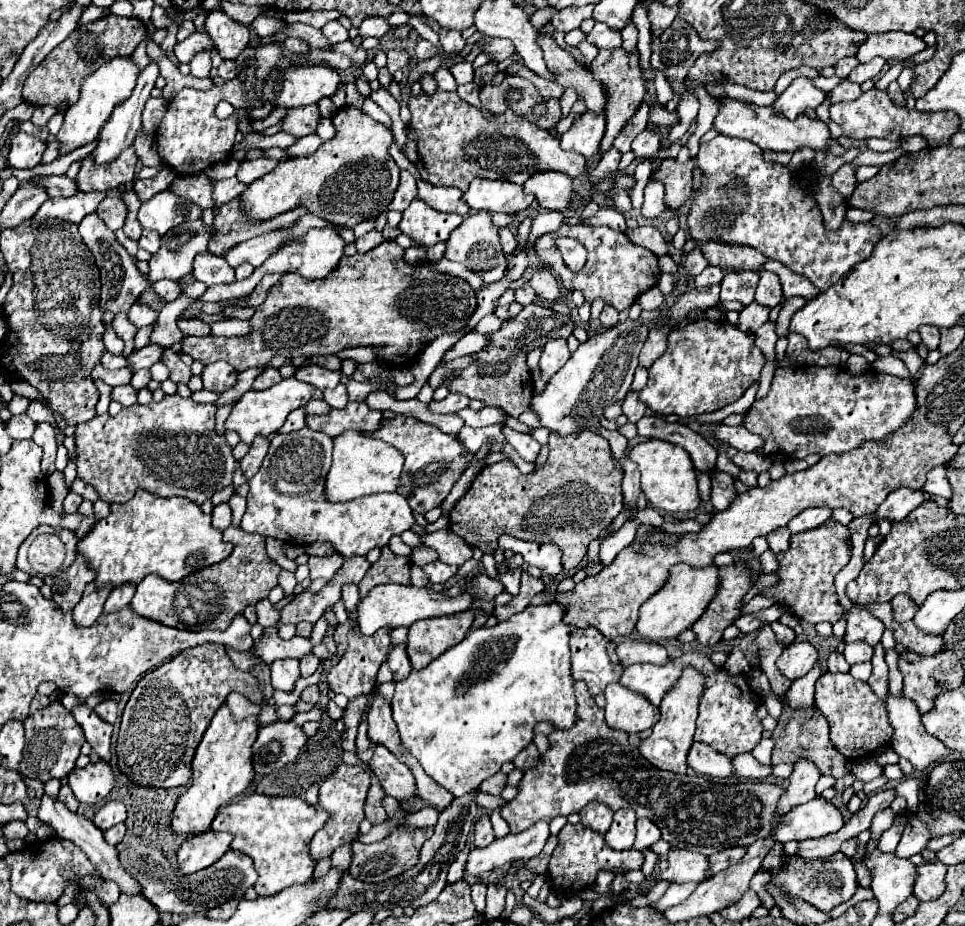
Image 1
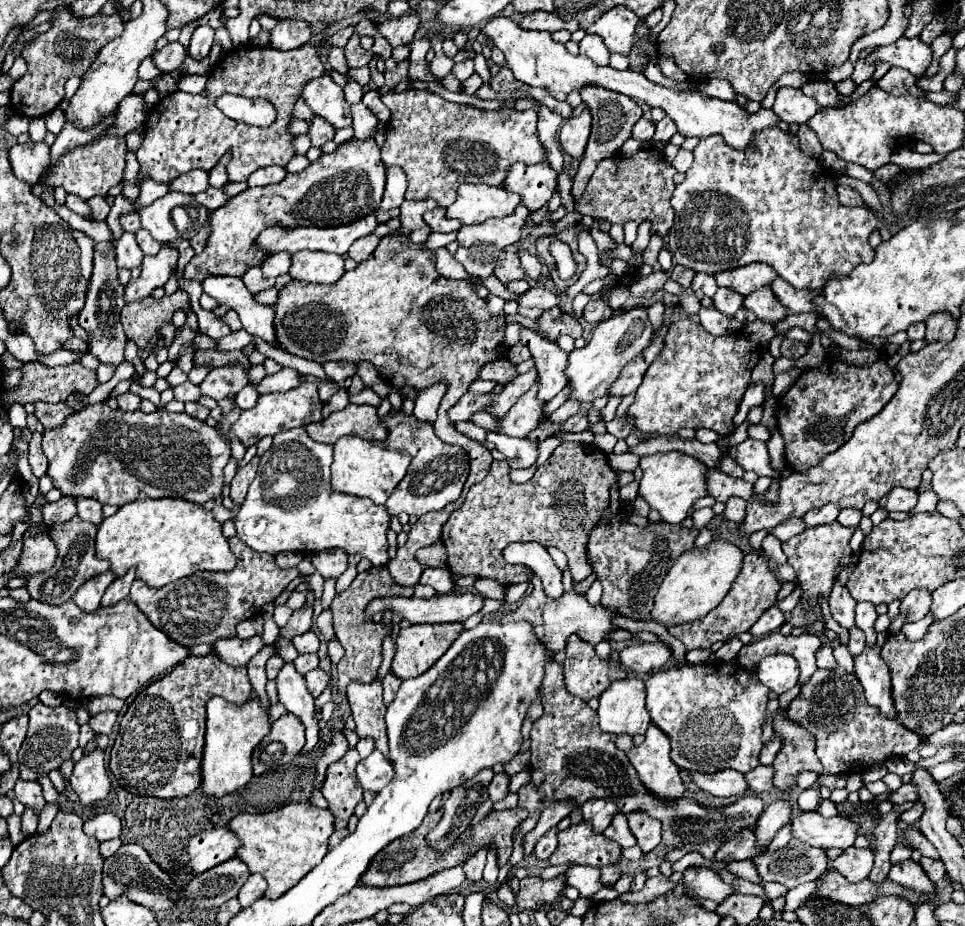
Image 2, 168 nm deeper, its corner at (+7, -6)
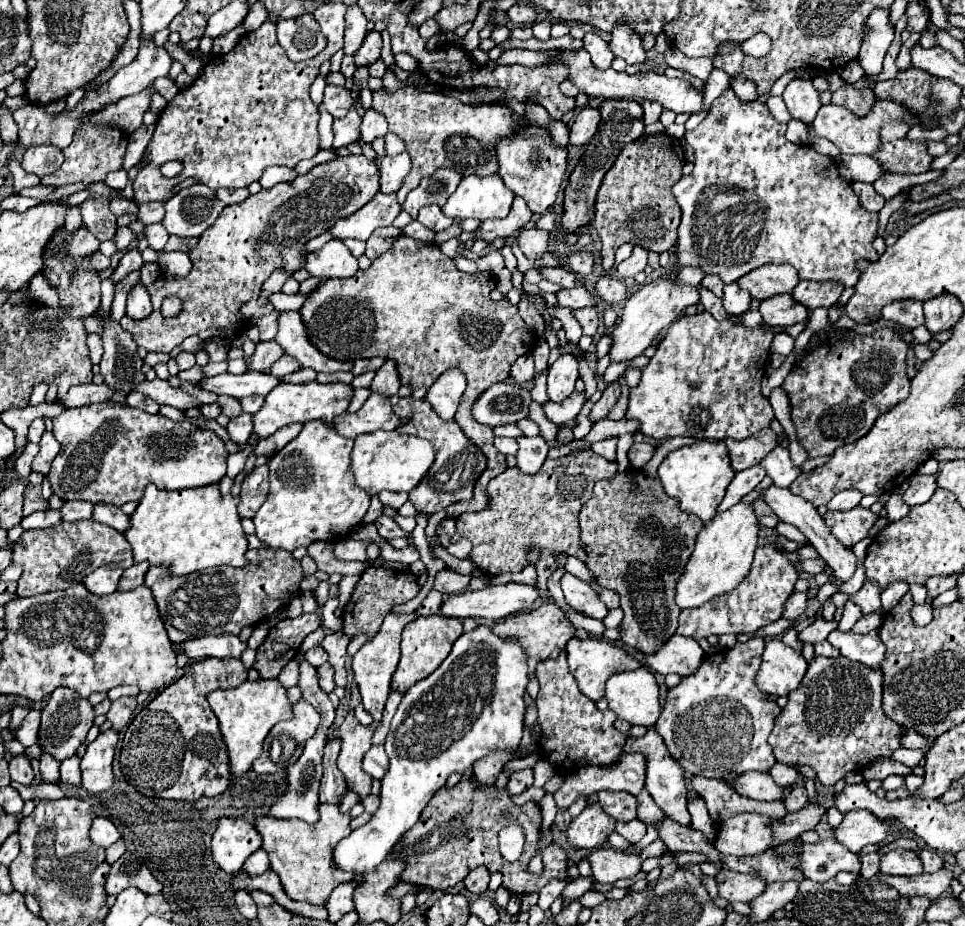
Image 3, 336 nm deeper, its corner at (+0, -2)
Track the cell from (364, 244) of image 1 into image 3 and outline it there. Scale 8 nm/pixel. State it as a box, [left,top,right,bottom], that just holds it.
[366,226,402,260]

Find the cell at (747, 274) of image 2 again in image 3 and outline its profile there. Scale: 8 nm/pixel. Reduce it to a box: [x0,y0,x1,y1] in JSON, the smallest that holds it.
[736,264,798,300]

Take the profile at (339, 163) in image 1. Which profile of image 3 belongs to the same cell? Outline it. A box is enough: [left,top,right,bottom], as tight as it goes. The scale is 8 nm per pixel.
[120,154,380,352]

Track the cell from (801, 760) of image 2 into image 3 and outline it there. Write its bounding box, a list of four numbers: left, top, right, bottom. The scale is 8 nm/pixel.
[784,772,806,812]

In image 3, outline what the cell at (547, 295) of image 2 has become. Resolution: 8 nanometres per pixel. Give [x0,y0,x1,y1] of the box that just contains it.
[556,286,594,308]

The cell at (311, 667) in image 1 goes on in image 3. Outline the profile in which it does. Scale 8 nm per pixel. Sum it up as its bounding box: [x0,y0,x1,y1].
[304,646,328,668]

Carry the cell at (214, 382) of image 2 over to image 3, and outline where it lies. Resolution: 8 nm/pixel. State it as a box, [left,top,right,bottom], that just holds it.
[248,340,284,372]

